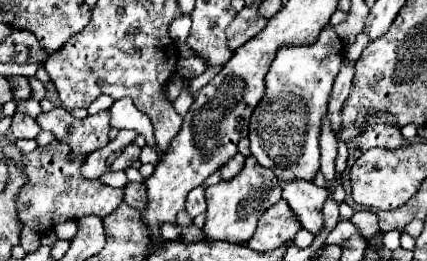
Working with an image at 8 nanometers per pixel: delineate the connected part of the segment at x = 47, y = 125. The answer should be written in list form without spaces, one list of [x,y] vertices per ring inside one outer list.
[[[55,107],[49,113],[41,113],[35,121],[41,129],[51,131],[57,141],[65,141],[71,149],[71,157],[85,157],[109,143],[109,119],[109,111],[75,119],[67,109]]]

